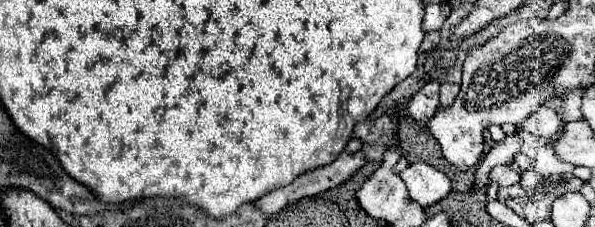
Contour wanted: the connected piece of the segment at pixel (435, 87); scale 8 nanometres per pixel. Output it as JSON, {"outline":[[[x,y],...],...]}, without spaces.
{"outline":[[[431,80],[427,82],[411,100],[407,106],[407,112],[415,120],[429,120],[439,108],[439,82]]]}

